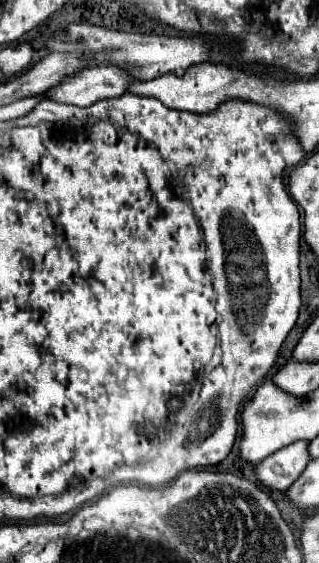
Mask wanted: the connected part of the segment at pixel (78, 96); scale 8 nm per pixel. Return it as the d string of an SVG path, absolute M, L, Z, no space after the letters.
M97 65L97 67L87 67L77 75L69 75L43 95L57 103L89 107L99 99L111 99L127 93L127 87L133 81L135 79L121 67Z

